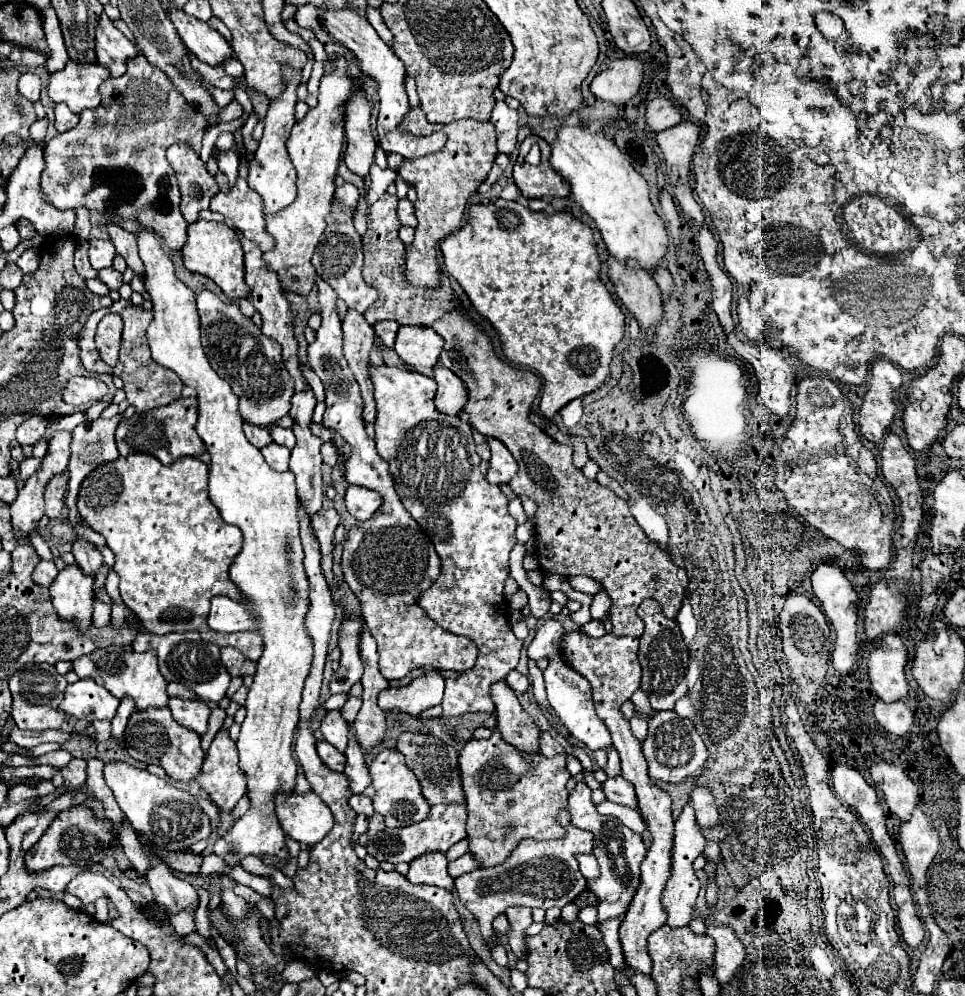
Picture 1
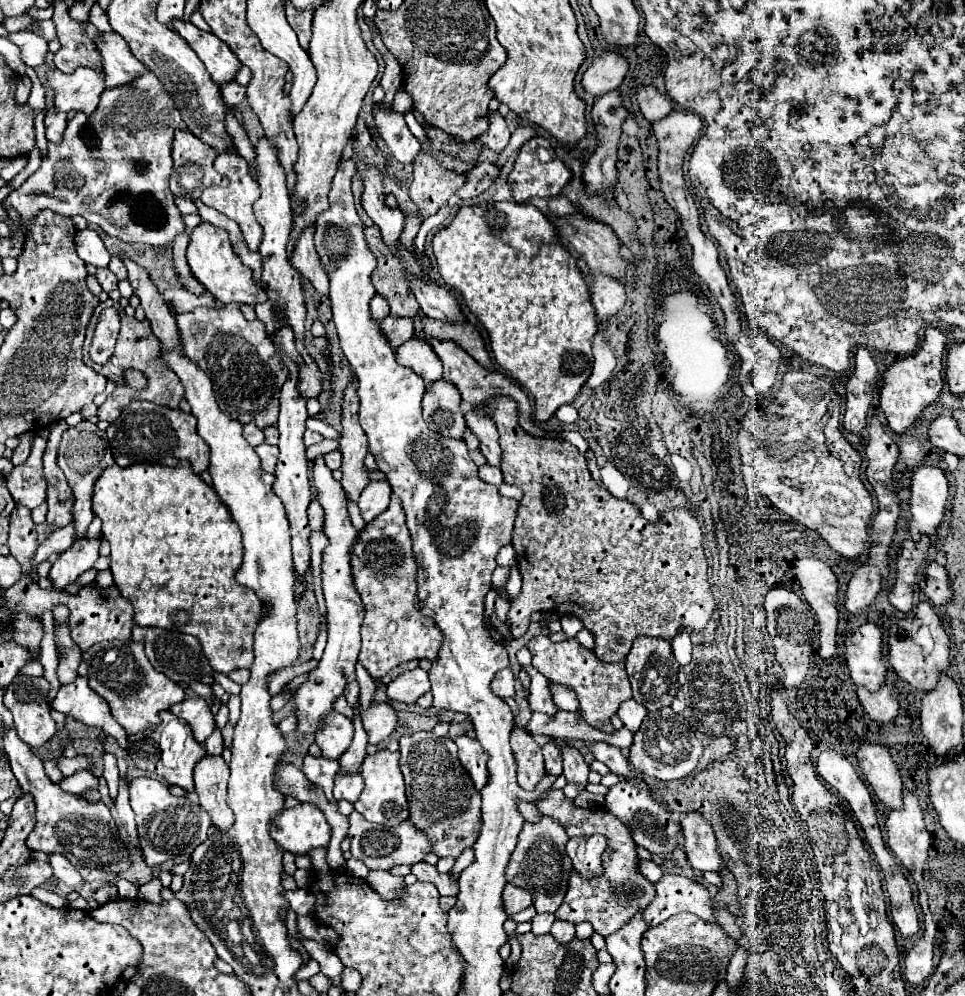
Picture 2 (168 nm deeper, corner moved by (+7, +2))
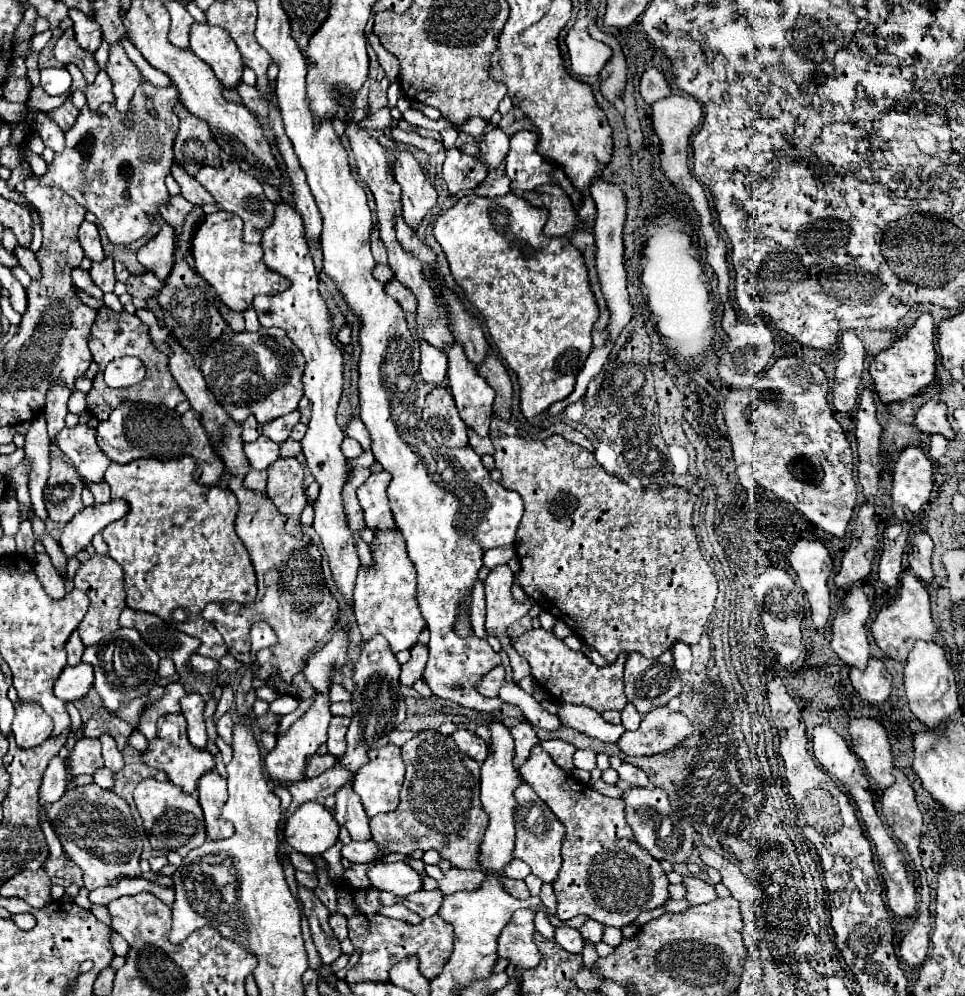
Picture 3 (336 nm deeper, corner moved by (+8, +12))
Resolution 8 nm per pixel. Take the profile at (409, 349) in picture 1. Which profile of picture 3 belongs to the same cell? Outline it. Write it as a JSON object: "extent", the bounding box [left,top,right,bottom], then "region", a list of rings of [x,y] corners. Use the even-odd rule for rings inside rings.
{"extent":[420,342,446,386],"region":[[[426,342],[420,344],[420,350],[422,350],[420,372],[424,382],[434,386],[444,386],[446,384],[446,354]]]}

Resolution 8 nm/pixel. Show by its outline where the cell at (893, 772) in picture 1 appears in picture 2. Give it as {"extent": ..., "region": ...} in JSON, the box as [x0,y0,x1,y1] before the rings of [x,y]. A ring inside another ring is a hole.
{"extent":[857,744,903,810],"region":[[[863,744],[857,752],[859,772],[871,784],[875,796],[891,810],[903,804],[903,780],[889,750],[879,744]]]}

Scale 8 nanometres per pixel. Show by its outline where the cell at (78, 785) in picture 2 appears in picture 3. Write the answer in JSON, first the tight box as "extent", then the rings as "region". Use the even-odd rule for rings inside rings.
{"extent":[94,768,114,790],"region":[[[102,768],[102,770],[98,770],[98,772],[94,774],[94,782],[96,782],[100,788],[110,790],[110,788],[114,788],[114,774],[112,774],[108,768]]]}

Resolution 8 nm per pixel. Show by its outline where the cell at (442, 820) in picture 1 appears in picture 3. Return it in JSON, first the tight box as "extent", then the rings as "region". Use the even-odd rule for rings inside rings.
{"extent":[340,840,384,864],"region":[[[368,840],[368,842],[350,842],[350,844],[342,846],[342,850],[340,850],[340,856],[344,860],[348,860],[350,864],[370,862],[372,858],[378,858],[382,854],[384,854],[384,850],[374,840]]]}

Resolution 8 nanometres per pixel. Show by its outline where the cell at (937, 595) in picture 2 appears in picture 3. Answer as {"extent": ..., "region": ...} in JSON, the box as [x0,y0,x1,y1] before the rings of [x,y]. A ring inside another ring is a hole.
{"extent":[908,532,934,582],"region":[[[916,532],[910,538],[908,544],[908,562],[912,572],[922,580],[922,582],[930,582],[934,578],[932,568],[930,568],[930,556],[932,556],[932,538],[926,532]]]}

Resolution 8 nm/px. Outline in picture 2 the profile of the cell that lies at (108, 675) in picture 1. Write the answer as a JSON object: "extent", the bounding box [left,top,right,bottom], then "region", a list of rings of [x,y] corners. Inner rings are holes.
{"extent":[79,640,185,732],"region":[[[133,640],[101,642],[85,650],[79,664],[79,676],[89,678],[89,686],[109,702],[111,714],[127,732],[159,726],[161,720],[157,714],[161,710],[169,710],[173,704],[185,698],[183,688],[169,680],[165,674],[157,672],[145,656],[145,646]]]}

